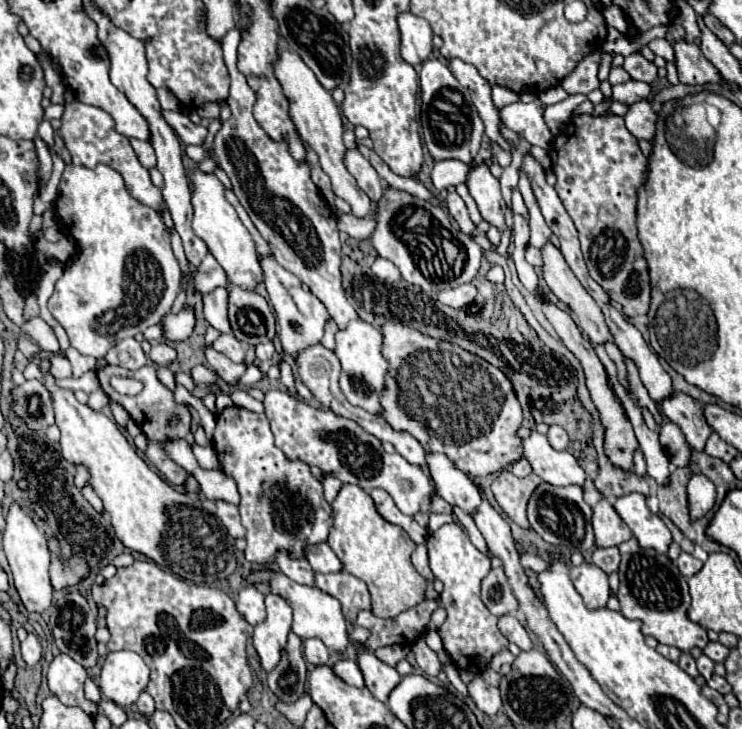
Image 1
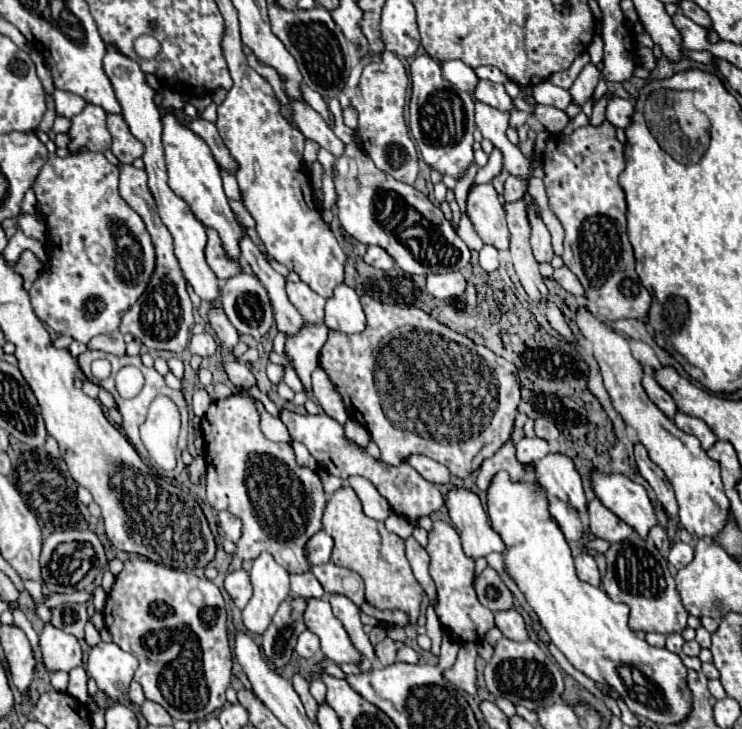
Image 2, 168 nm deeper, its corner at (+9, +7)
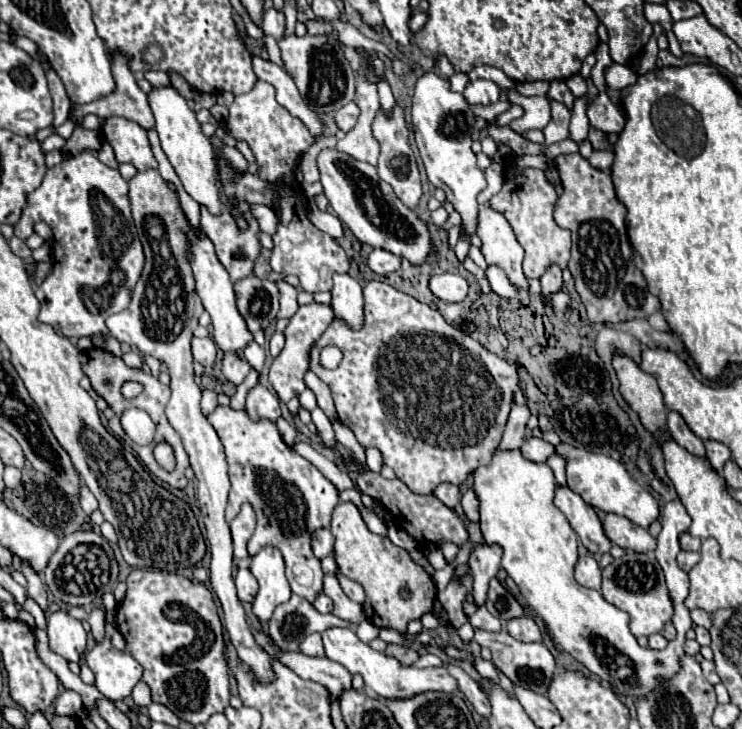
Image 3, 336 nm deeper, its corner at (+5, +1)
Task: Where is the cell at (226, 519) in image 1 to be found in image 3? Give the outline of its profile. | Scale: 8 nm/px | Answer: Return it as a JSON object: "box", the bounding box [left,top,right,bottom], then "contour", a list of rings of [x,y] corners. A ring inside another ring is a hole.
{"box":[231,503,257,559],"contour":[[[243,503],[239,515],[231,521],[231,537],[233,537],[233,547],[235,547],[235,559],[249,557],[247,555],[247,541],[253,535],[255,525],[257,525],[257,519],[255,519],[253,507],[249,503]]]}

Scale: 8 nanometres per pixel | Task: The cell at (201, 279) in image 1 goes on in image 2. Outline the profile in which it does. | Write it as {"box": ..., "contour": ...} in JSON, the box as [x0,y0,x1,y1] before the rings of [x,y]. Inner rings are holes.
{"box":[205,229,241,281],"contour":[[[207,229],[207,247],[205,247],[205,259],[211,271],[217,275],[219,281],[229,279],[241,271],[241,267],[233,261],[229,261],[221,249],[221,239],[217,237],[215,229]]]}

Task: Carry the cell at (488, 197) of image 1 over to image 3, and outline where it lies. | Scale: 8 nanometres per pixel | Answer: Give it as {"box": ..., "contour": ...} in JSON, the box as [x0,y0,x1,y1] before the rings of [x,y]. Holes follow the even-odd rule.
{"box":[477,207,529,289],"contour":[[[491,207],[481,209],[477,235],[483,243],[481,251],[487,259],[487,263],[501,267],[515,287],[527,289],[529,281],[521,271],[523,251],[513,235],[513,229],[509,227],[507,219],[501,213],[493,211]]]}

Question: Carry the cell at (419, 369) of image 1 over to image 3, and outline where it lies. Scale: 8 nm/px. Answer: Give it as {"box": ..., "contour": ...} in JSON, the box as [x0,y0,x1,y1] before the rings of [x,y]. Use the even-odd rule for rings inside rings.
{"box":[309,281,519,495],"contour":[[[369,281],[363,287],[363,295],[363,327],[351,329],[343,319],[333,319],[309,351],[309,369],[329,385],[339,421],[355,433],[365,449],[379,449],[383,463],[391,467],[397,479],[413,493],[431,495],[441,483],[461,485],[473,469],[489,463],[493,451],[499,447],[509,403],[513,403],[513,393],[519,389],[515,365],[493,355],[479,341],[449,325],[437,309],[419,303],[385,281]],[[325,345],[335,345],[343,351],[343,361],[333,371],[319,365],[319,353]]]}

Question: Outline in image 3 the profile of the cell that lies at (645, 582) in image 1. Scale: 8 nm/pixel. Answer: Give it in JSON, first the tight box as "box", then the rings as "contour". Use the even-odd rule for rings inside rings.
{"box":[601,551,673,637],"contour":[[[629,551],[621,559],[615,559],[603,571],[601,595],[615,607],[627,611],[631,615],[631,633],[635,637],[649,637],[651,633],[661,633],[663,625],[673,617],[673,603],[667,593],[663,571],[655,559],[655,553],[635,553]]]}

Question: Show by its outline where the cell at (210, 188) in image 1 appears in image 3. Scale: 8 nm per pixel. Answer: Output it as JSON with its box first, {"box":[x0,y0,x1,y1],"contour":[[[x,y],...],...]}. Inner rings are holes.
{"box":[149,87,221,215],"contour":[[[153,87],[149,97],[149,107],[155,117],[155,131],[161,139],[161,149],[169,157],[175,173],[179,175],[185,191],[197,201],[203,203],[213,215],[221,213],[221,187],[215,179],[215,159],[211,139],[203,135],[199,121],[195,119],[195,111],[181,97],[181,93],[173,87]]]}

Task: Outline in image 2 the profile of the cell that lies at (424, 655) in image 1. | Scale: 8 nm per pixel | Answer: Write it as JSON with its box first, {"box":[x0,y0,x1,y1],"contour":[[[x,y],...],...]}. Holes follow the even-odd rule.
{"box":[323,485,423,625],"contour":[[[343,485],[327,499],[327,507],[323,513],[323,529],[335,541],[331,561],[339,567],[357,571],[363,577],[365,599],[381,611],[399,609],[407,613],[409,625],[415,625],[421,609],[423,589],[411,573],[409,561],[405,557],[405,541],[399,535],[389,533],[381,521],[367,517],[361,509],[357,493],[349,485]]]}

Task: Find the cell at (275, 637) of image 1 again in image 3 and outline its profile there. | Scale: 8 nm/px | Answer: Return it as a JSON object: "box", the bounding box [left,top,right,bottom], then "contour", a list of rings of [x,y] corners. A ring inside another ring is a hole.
{"box":[251,545,291,621],"contour":[[[265,545],[255,557],[251,557],[251,573],[259,581],[259,593],[253,601],[253,613],[259,617],[259,621],[269,621],[275,607],[291,597],[281,551],[277,547]]]}

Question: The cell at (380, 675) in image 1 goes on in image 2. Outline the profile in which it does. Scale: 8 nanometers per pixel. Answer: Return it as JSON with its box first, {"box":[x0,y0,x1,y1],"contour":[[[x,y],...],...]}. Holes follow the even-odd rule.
{"box":[327,595,375,673],"contour":[[[329,595],[327,597],[335,617],[343,623],[353,647],[361,653],[361,661],[359,661],[359,669],[361,673],[371,671],[373,661],[375,661],[375,653],[373,653],[373,645],[369,641],[369,637],[363,631],[363,625],[359,621],[359,607],[353,605],[353,601],[349,601],[345,595]]]}

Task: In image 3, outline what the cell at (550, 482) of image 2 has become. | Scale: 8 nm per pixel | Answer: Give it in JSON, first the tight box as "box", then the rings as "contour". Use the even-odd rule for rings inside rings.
{"box":[555,485,613,553],"contour":[[[559,485],[555,493],[555,505],[561,509],[581,543],[591,553],[607,553],[611,549],[613,543],[607,539],[595,509],[589,507],[577,493],[569,491],[569,487]]]}

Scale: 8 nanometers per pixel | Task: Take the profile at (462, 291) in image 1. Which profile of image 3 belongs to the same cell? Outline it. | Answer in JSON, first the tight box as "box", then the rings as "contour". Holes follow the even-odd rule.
{"box":[429,273,467,301],"contour":[[[439,273],[429,281],[429,289],[441,301],[463,301],[467,297],[467,283],[459,273]]]}

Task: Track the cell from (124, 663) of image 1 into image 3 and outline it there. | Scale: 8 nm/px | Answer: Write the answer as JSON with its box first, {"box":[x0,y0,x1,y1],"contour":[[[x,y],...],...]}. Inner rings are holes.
{"box":[85,635,143,701],"contour":[[[109,635],[85,655],[85,663],[95,673],[95,687],[111,701],[131,695],[143,675],[141,665],[127,651],[115,649]]]}

